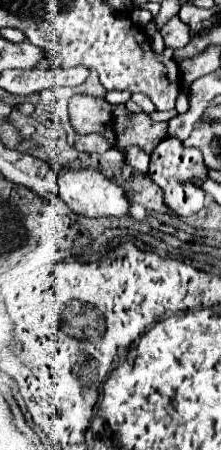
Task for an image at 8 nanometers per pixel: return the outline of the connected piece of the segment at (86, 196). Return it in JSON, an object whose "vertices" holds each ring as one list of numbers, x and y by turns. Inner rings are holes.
{"vertices":[[92,167,82,171,60,173,58,183,66,183,66,189,62,191,68,191,68,195,62,195,62,199,68,201,68,207,78,215,92,219,130,215,126,191,120,185,108,181]]}

